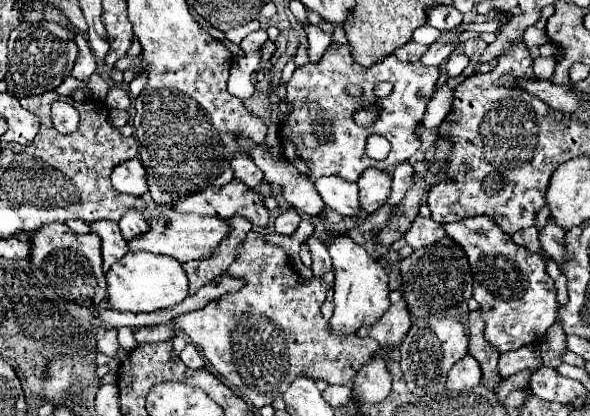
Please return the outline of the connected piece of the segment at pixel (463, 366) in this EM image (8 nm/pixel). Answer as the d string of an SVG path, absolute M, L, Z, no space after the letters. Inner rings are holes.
M466 355L450 369L448 379L446 379L446 387L464 391L464 389L476 387L480 383L480 379L482 379L482 371L480 371L478 361L472 355Z

